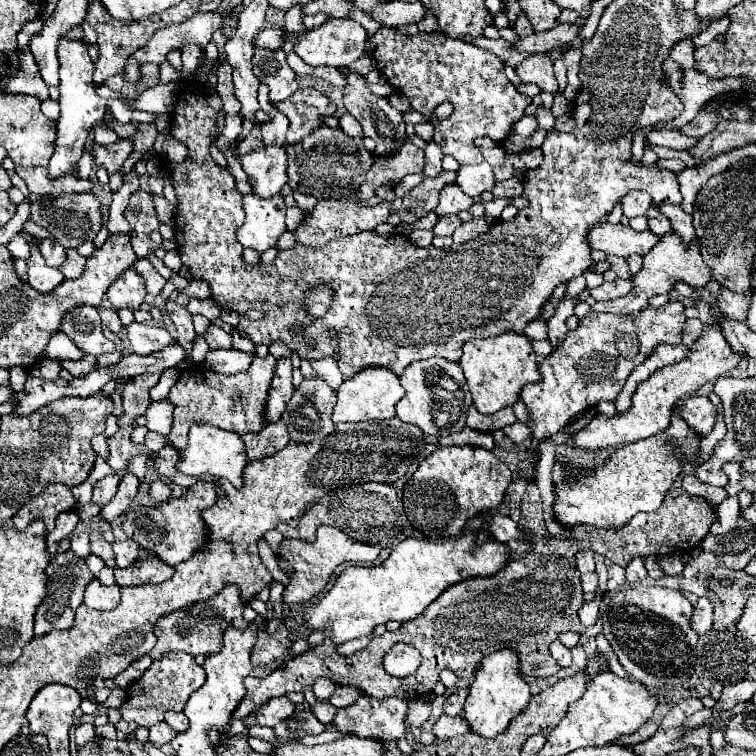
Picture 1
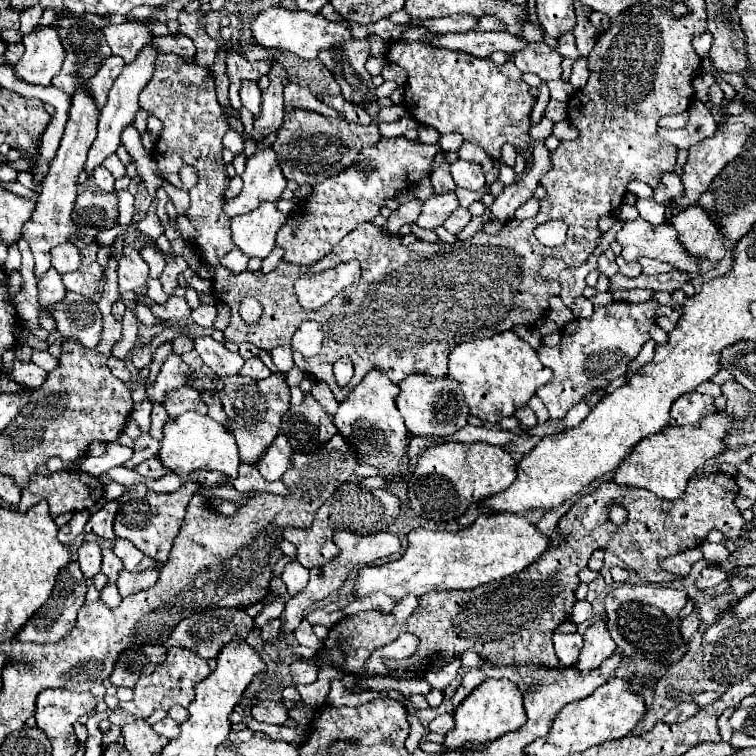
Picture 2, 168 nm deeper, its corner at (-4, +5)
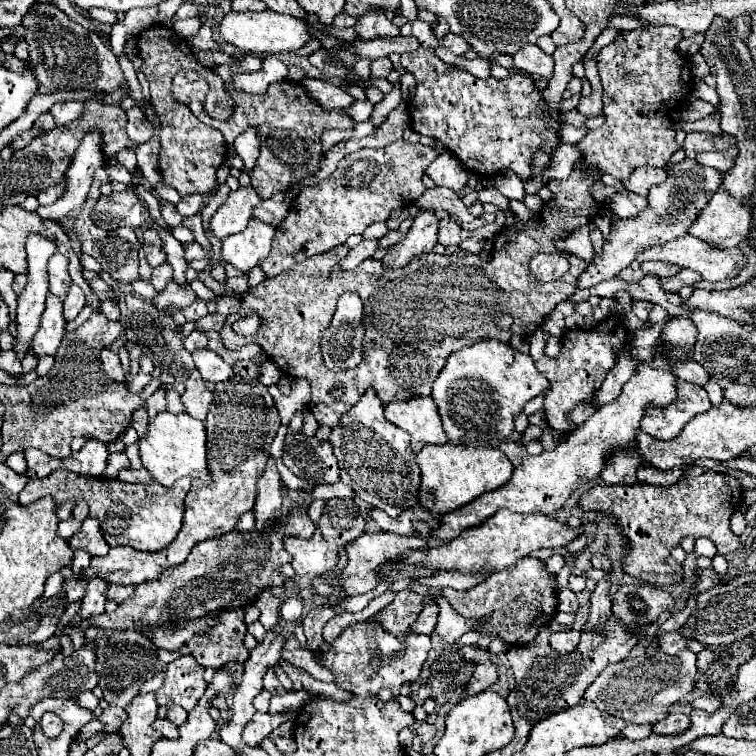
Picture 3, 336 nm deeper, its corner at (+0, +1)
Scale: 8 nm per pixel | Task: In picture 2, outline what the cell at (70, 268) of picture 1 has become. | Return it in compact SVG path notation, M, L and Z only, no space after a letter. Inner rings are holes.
M95 261L88 266L82 266L74 272L62 274L64 286L70 292L78 292L84 296L92 296L99 289L99 280L103 277L103 270L100 264Z

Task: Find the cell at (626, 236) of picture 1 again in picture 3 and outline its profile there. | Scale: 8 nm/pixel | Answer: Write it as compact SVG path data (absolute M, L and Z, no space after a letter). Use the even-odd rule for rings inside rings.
M690 234L682 236L682 238L676 238L664 246L652 246L644 252L640 252L640 256L636 258L638 262L644 262L644 260L664 260L664 262L672 262L672 264L678 264L682 268L690 268L690 270L696 270L702 274L704 280L710 280L710 282L720 282L720 280L726 280L726 278L734 278L740 274L740 270L746 266L746 258L742 254L740 248L714 248L710 244L706 244L704 240L698 240Z

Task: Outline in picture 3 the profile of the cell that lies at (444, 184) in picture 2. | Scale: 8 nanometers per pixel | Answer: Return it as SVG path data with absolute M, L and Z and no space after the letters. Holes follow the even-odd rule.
M448 188L426 190L424 196L420 196L414 204L422 206L422 208L432 208L432 210L446 210L446 212L454 214L456 218L460 218L464 224L474 220L474 216L468 212L468 208L462 204L462 200Z

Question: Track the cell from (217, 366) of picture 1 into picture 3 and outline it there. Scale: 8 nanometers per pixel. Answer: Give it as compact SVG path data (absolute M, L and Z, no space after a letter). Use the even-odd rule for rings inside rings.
M196 350L192 354L194 358L194 364L196 368L200 370L202 374L202 380L208 380L208 382L224 382L228 380L230 376L234 376L234 370L232 366L228 366L216 352L212 350Z

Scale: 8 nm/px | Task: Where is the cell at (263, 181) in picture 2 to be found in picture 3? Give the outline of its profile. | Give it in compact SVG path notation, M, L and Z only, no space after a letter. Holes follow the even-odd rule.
M252 186L230 192L226 204L220 206L216 214L210 218L210 234L214 234L218 240L224 240L230 234L242 232L250 222L252 208L260 202L262 198L256 194Z

